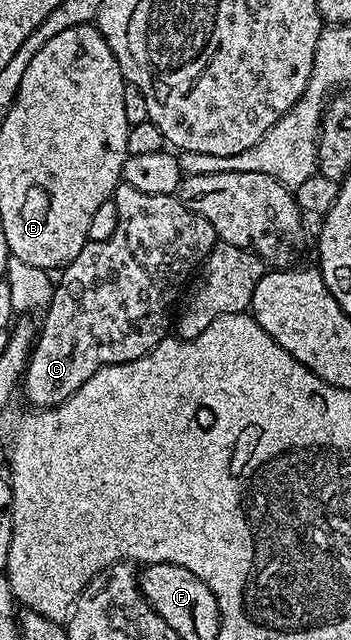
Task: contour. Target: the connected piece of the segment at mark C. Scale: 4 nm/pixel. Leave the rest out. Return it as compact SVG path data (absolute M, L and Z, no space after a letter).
M121 182L114 191L112 198L116 209L120 213L120 221L116 221L116 233L112 233L112 237L108 237L108 241L96 241L95 243L87 241L84 249L80 249L80 253L76 253L74 260L67 267L61 268L59 275L62 276L56 279L54 296L50 298L49 305L44 309L43 315L46 316L43 317L42 323L40 321L40 330L37 332L37 338L34 340L30 362L26 367L24 376L26 399L31 403L31 408L45 409L60 405L68 397L72 397L72 393L76 393L76 389L80 389L80 385L84 385L84 381L88 381L88 377L92 377L92 373L96 373L101 367L120 365L124 361L136 361L136 357L145 357L161 339L167 338L168 332L172 327L172 311L170 315L170 306L174 302L174 306L179 302L180 296L184 291L184 285L191 282L192 276L199 270L201 263L208 257L210 250L214 248L216 236L210 222L200 212L188 209L188 205L184 205L178 200L177 194L157 195L156 193L140 193L140 189L132 189L132 185Z

